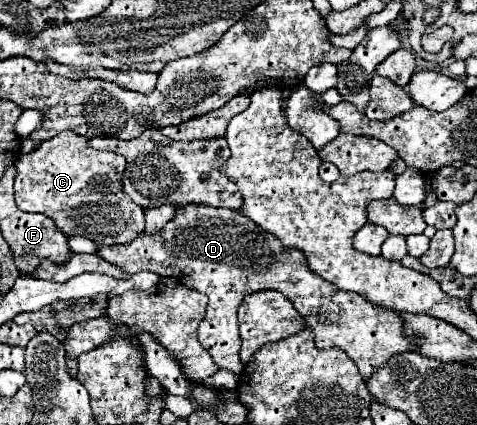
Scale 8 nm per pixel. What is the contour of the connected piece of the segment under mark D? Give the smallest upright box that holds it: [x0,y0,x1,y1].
[97,205,419,379]

